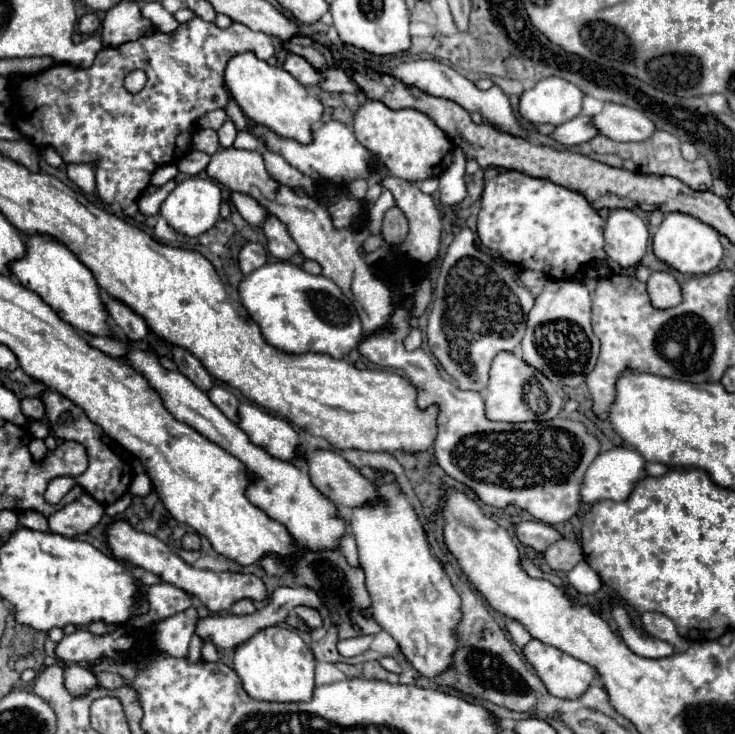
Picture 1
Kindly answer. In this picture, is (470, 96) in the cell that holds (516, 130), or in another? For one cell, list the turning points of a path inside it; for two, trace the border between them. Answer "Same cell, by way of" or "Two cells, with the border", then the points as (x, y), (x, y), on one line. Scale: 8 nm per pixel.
Same cell, by way of (494, 111)

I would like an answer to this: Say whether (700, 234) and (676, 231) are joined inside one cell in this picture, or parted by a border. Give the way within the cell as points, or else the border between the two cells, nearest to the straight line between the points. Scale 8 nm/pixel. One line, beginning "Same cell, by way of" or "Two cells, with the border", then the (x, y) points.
Same cell, by way of (689, 241)

